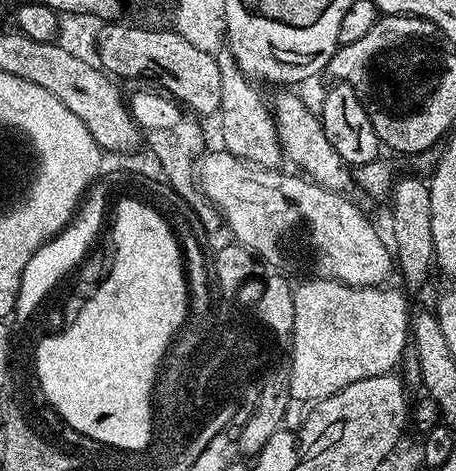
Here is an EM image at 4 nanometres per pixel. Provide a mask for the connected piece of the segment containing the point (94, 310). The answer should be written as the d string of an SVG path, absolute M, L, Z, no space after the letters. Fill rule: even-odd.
M122 204L118 208L118 225L114 227L114 261L112 262L112 274L110 281L104 282L101 290L96 290L94 304L86 304L86 312L78 316L78 324L66 332L66 336L47 338L46 344L40 345L38 355L38 368L40 369L40 383L46 384L46 393L50 400L54 400L57 408L62 408L66 420L70 424L78 424L81 432L90 432L101 440L114 440L114 444L126 444L129 448L138 448L138 444L146 444L146 392L150 392L150 372L154 372L154 360L158 360L158 352L162 352L162 344L166 344L166 336L174 332L174 324L178 324L179 318L184 320L187 316L182 313L182 280L186 274L178 272L178 252L174 252L174 240L170 240L170 232L166 232L166 224L142 208L142 204Z

